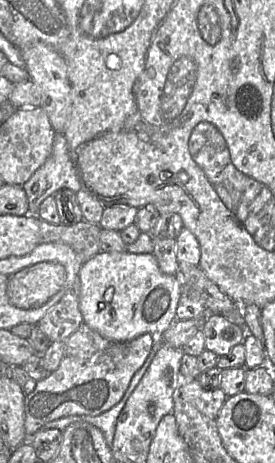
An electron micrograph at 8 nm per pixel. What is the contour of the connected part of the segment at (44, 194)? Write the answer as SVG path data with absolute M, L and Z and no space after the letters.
M62 133L55 134L52 154L23 185L29 204L29 213L36 215L40 204L61 189L77 192L80 180L69 158L68 145Z

